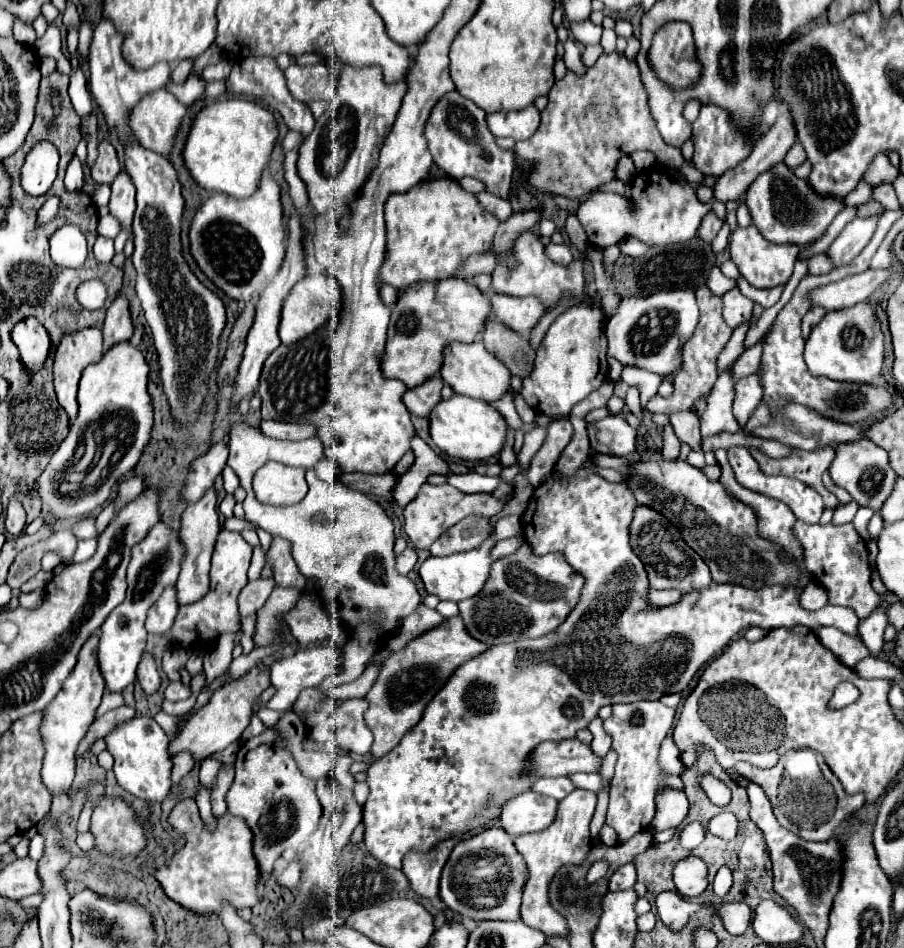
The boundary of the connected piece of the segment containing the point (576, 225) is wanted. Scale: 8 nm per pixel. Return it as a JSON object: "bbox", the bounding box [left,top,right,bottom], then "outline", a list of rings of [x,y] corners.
{"bbox":[566,216,588,252],"outline":[[[568,216],[568,220],[566,220],[566,234],[568,234],[570,242],[572,242],[580,252],[584,252],[584,250],[588,248],[588,236],[586,236],[586,232],[584,232],[584,228],[582,228],[582,224],[578,222],[576,216]]]}

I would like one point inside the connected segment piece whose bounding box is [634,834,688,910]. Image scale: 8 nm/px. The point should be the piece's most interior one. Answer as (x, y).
(654, 866)

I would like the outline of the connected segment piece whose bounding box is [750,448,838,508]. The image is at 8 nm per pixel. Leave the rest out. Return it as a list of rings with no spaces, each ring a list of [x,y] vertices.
[[[822,448],[814,452],[804,452],[804,450],[794,450],[786,458],[768,458],[758,450],[750,450],[756,462],[760,464],[764,474],[784,474],[790,478],[798,478],[800,482],[812,486],[822,498],[826,508],[836,508],[838,500],[832,492],[828,492],[822,486],[822,474],[830,468],[834,460],[834,450],[832,448]]]

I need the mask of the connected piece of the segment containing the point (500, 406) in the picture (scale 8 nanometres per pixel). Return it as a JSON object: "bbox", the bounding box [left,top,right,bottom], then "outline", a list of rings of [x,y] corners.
{"bbox":[492,393,535,431],"outline":[[[507,393],[501,399],[493,402],[492,405],[506,419],[508,426],[514,430],[523,429],[526,431],[528,427],[535,426],[532,424],[523,424],[513,404],[513,397],[511,393]]]}

